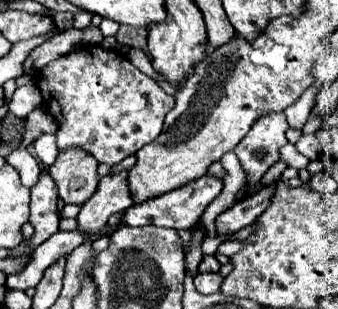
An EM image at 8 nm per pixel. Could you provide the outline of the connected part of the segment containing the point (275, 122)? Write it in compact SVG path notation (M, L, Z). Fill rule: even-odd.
M272 113L256 121L248 135L236 145L234 153L238 155L240 165L248 177L246 187L236 193L236 201L242 201L250 189L258 187L268 167L280 159L280 149L288 143L286 129L286 115Z

